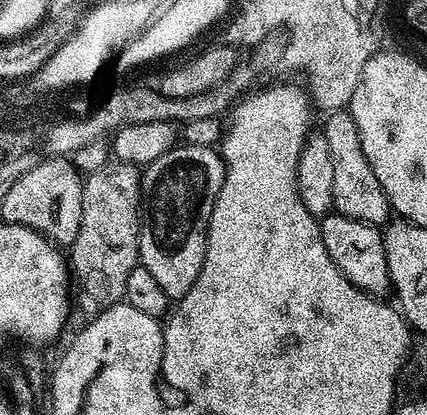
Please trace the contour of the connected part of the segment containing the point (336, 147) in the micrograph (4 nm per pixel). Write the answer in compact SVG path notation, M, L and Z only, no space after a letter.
M332 111L325 117L328 118L324 121L322 134L330 149L330 158L334 165L332 209L344 217L349 217L351 221L361 221L377 227L387 226L390 220L388 196L386 191L382 191L382 183L378 183L378 175L374 175L374 167L370 167L362 151L358 123L354 123L351 112L348 111Z

